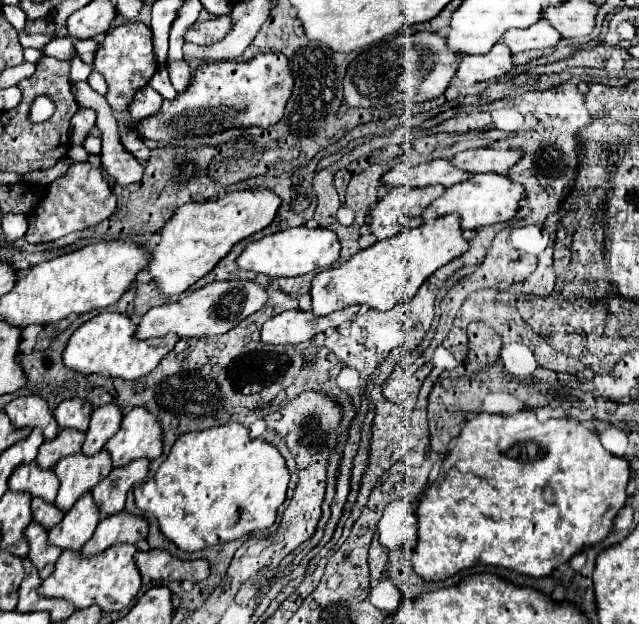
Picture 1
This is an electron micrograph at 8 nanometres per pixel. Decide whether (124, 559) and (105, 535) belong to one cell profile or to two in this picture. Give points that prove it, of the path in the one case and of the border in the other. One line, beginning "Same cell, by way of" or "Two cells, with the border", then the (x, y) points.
Two cells, with the border (81, 551), (81, 555), (93, 556), (104, 553), (108, 548), (117, 543), (136, 545)

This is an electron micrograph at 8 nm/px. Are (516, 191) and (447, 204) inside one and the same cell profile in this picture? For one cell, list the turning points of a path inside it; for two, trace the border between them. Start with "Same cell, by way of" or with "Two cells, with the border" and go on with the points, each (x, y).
Same cell, by way of (481, 203)

